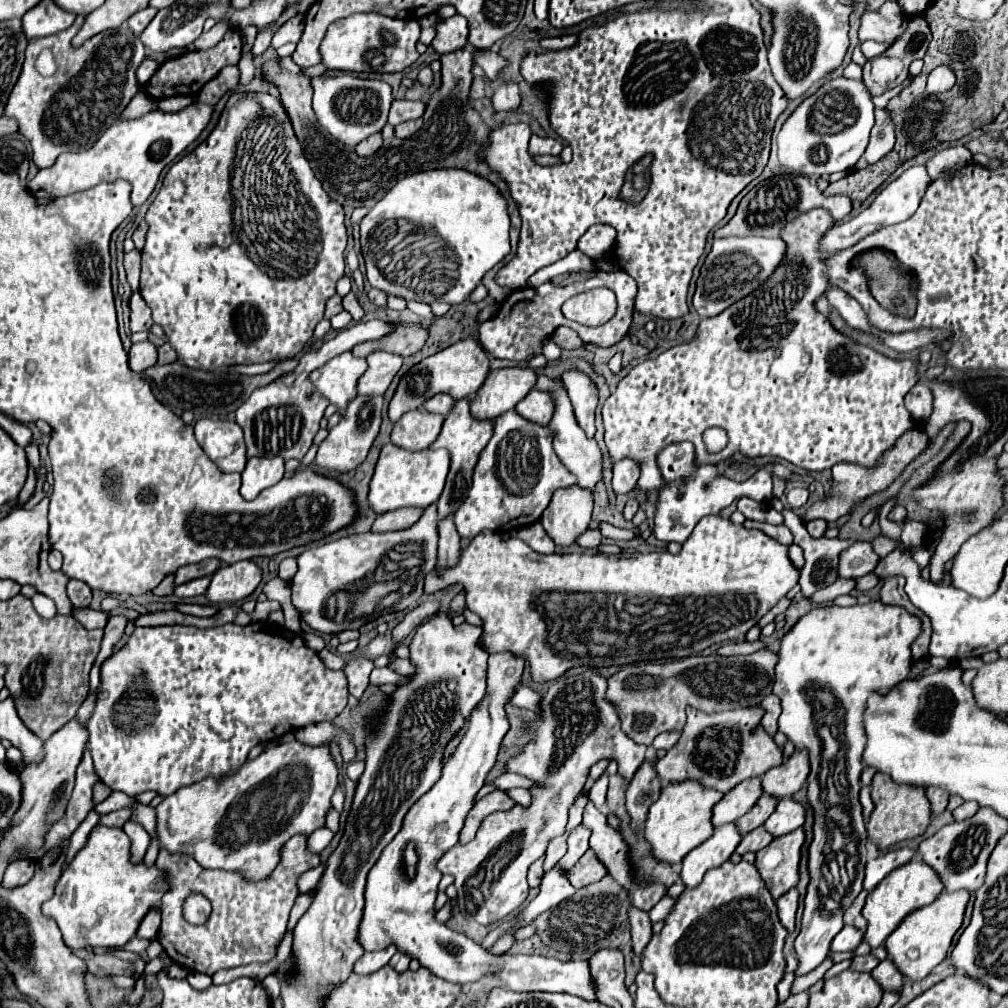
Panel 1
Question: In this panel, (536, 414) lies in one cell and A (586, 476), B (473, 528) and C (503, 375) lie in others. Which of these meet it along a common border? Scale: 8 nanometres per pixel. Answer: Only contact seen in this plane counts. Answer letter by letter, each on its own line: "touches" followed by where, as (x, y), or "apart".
A: touches (551, 399)
B: touches (528, 419)
C: touches (521, 399)

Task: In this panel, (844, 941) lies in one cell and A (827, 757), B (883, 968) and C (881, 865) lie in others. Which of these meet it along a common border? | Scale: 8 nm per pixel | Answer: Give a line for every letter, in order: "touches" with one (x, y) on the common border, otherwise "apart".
A: touches (833, 938)
B: apart
C: apart

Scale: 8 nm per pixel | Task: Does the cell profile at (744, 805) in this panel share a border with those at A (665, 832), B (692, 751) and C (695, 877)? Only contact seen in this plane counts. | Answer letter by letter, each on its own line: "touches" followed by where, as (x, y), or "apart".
A: touches (711, 812)
B: touches (740, 783)
C: touches (724, 825)

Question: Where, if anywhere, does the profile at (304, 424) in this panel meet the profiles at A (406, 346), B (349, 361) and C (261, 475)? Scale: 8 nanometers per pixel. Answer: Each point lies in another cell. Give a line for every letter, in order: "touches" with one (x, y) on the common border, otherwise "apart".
A: touches (374, 340)
B: touches (319, 367)
C: touches (268, 456)

